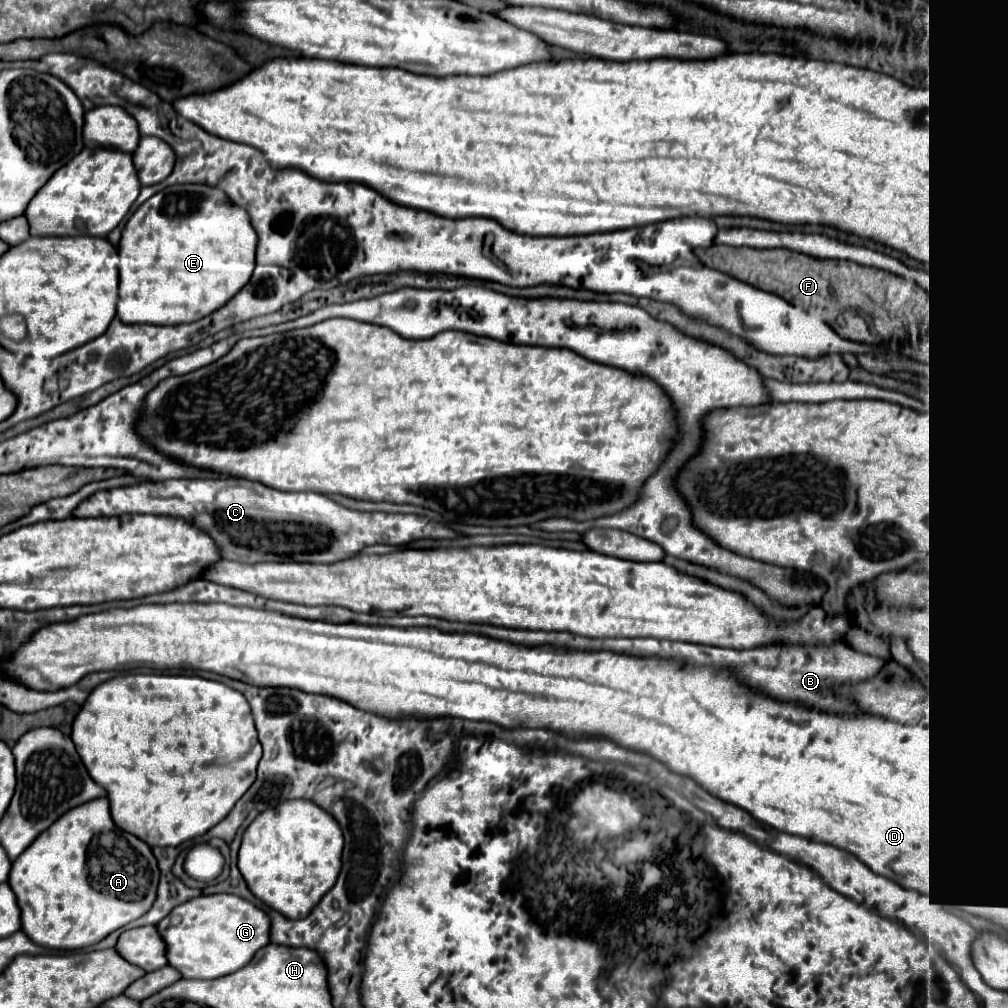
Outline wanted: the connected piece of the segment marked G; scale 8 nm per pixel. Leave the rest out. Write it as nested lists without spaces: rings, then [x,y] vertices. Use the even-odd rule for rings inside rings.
[[[201,895],[175,907],[159,925],[167,943],[169,965],[185,979],[217,979],[247,965],[255,953],[269,943],[271,919],[251,901],[229,895]]]

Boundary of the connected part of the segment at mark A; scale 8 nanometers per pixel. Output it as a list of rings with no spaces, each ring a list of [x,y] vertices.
[[[101,797],[79,805],[77,809],[69,809],[69,813],[45,829],[45,833],[41,833],[33,845],[13,861],[9,885],[17,895],[23,931],[31,941],[51,949],[83,949],[145,915],[157,897],[159,869],[151,847],[119,829],[109,815],[107,797]]]

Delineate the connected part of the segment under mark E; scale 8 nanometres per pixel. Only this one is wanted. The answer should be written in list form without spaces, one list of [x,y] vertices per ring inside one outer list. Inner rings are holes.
[[[185,183],[185,185],[173,185],[167,187],[163,191],[159,191],[157,195],[153,195],[151,199],[147,199],[125,223],[123,229],[123,237],[119,241],[119,303],[117,303],[117,317],[123,323],[153,323],[153,325],[179,325],[179,323],[193,323],[197,319],[207,317],[209,313],[213,313],[215,309],[223,307],[233,295],[237,295],[251,279],[253,269],[255,269],[255,249],[257,249],[257,233],[251,227],[249,215],[241,209],[235,207],[227,201],[225,193],[219,191],[217,187],[211,185],[203,185],[203,183]]]

